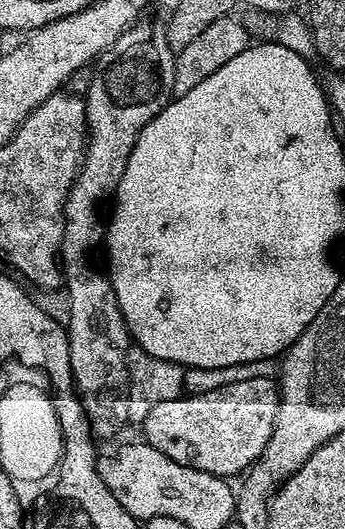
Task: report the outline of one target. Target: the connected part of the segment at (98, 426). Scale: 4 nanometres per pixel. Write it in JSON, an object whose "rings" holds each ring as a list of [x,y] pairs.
{"rings":[[[148,19],[140,20],[138,23],[126,29],[119,38],[114,41],[111,46],[104,51],[104,53],[98,57],[94,62],[93,68],[95,74],[93,75],[93,83],[89,83],[87,92],[85,94],[85,100],[87,103],[87,132],[89,134],[89,140],[87,142],[87,152],[83,155],[83,166],[79,168],[79,177],[72,185],[69,195],[67,196],[67,202],[63,204],[63,245],[59,248],[59,259],[61,262],[61,277],[65,282],[65,289],[67,285],[67,297],[65,297],[65,304],[68,307],[68,321],[65,324],[67,331],[67,338],[71,344],[71,370],[75,376],[75,387],[79,391],[79,398],[83,401],[85,411],[89,415],[89,423],[91,424],[91,432],[95,434],[96,438],[103,439],[103,437],[111,437],[115,432],[118,431],[122,425],[128,424],[129,415],[129,399],[127,396],[130,393],[130,375],[127,373],[127,350],[129,348],[129,334],[127,331],[127,324],[125,319],[121,315],[121,307],[117,303],[117,295],[113,291],[111,286],[111,278],[102,268],[94,269],[91,266],[91,261],[87,256],[91,253],[91,248],[95,244],[100,244],[101,241],[101,221],[99,225],[99,217],[95,214],[95,208],[98,207],[99,201],[103,201],[114,194],[115,188],[121,183],[121,175],[125,175],[125,167],[127,166],[127,160],[129,155],[133,151],[135,146],[135,138],[139,136],[139,132],[142,131],[153,118],[167,106],[167,102],[172,100],[173,97],[173,71],[175,70],[175,54],[176,50],[169,47],[169,39],[167,38],[166,28],[162,24],[154,25],[153,22],[147,21]]]}

